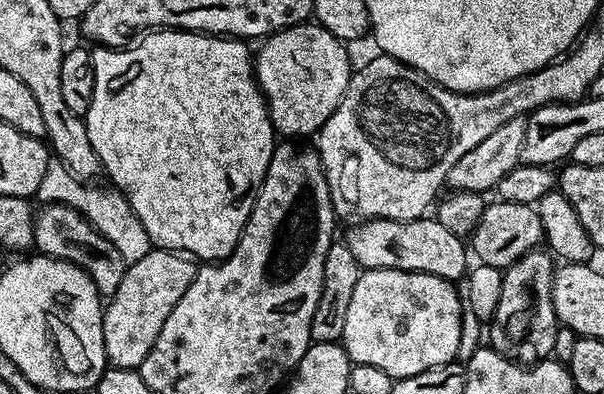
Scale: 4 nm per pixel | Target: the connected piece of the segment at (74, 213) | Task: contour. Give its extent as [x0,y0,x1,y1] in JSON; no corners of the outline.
[34,203,128,297]

